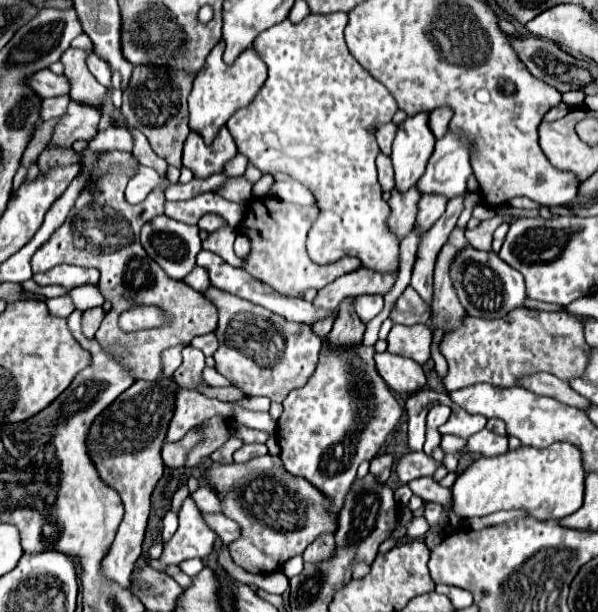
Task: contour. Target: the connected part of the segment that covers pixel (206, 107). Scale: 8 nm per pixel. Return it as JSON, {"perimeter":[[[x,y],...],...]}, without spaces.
{"perimeter":[[[218,42],[212,48],[212,52],[206,58],[204,68],[196,74],[194,88],[192,88],[190,96],[188,96],[190,128],[192,128],[192,132],[198,132],[202,136],[206,146],[212,144],[218,130],[228,122],[228,118],[236,110],[248,106],[256,98],[262,84],[266,82],[266,64],[256,56],[256,52],[252,52],[252,48],[242,52],[242,56],[238,56],[238,60],[232,66],[224,64],[222,48],[224,48],[222,42]]]}

